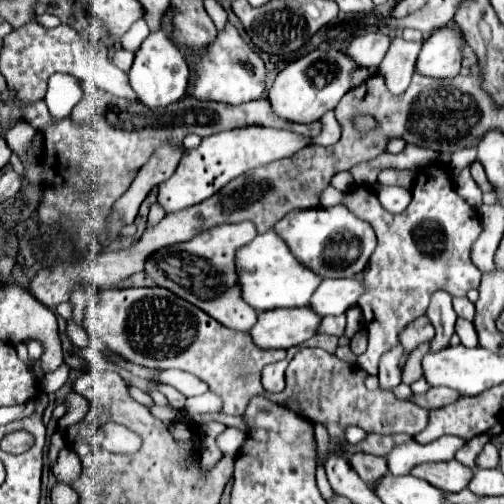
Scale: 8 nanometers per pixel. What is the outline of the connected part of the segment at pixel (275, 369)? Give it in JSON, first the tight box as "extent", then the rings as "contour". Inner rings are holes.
{"extent":[261,344,305,392],"contour":[[[299,344],[299,346],[295,346],[295,348],[289,348],[289,350],[287,350],[287,358],[285,358],[285,360],[275,362],[275,364],[271,364],[271,366],[263,368],[263,376],[261,376],[261,380],[263,380],[263,388],[265,388],[267,392],[281,392],[281,390],[285,388],[283,372],[285,372],[287,364],[291,362],[291,358],[295,356],[295,352],[299,352],[301,348],[305,348],[305,344]]]}

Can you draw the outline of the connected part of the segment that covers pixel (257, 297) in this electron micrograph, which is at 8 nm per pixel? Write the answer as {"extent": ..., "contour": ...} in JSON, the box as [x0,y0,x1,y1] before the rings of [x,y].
{"extent":[235,230,319,312],"contour":[[[271,230],[257,236],[235,254],[237,282],[241,286],[241,298],[257,312],[275,308],[299,308],[307,306],[315,286],[319,286],[319,276],[295,262],[293,254],[287,250],[285,242]]]}

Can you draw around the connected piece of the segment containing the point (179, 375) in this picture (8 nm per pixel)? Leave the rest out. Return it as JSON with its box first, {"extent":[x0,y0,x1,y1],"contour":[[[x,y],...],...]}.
{"extent":[148,370,207,396],"contour":[[[167,370],[161,376],[153,377],[148,380],[151,385],[158,383],[171,384],[173,388],[177,388],[183,396],[199,396],[207,392],[207,384],[201,382],[199,378],[195,378],[193,374],[181,372],[181,370]]]}

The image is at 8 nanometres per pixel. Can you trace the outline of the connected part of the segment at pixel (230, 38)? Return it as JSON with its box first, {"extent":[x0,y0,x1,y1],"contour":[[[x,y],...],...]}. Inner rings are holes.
{"extent":[189,22,265,104],"contour":[[[227,22],[223,32],[207,46],[203,56],[189,56],[189,66],[195,70],[191,96],[199,100],[215,100],[225,104],[241,104],[259,100],[265,90],[265,62],[263,58],[241,38],[237,28]]]}

